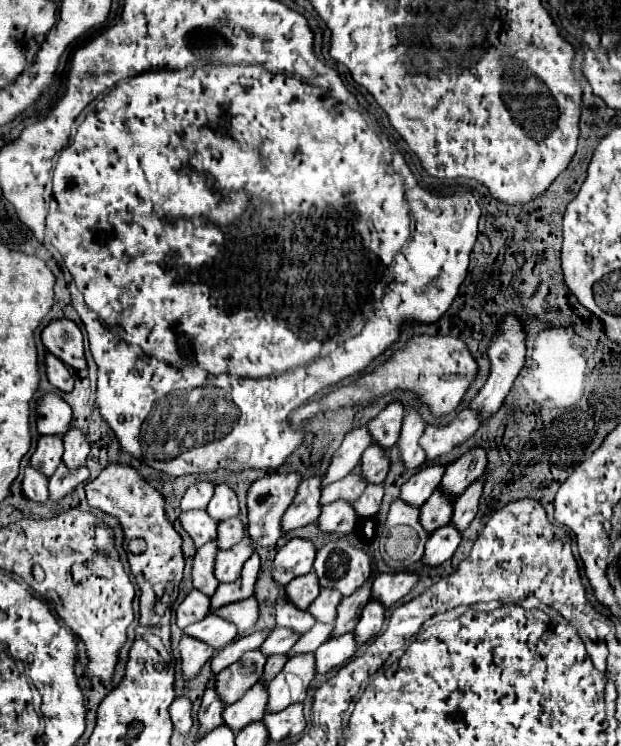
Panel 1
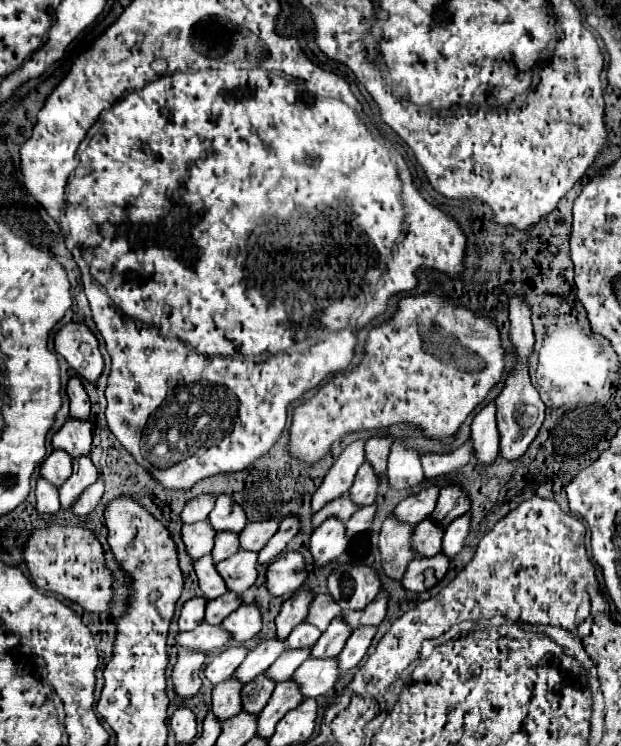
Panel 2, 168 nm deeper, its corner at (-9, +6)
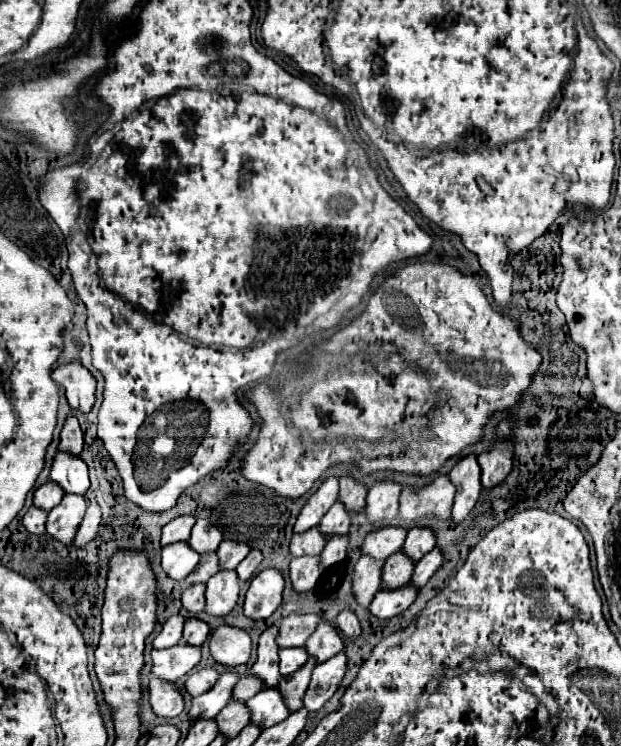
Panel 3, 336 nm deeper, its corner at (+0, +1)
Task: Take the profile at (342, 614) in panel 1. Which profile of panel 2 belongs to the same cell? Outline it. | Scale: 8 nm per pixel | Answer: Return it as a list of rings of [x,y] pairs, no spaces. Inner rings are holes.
[[[342,615],[334,617],[332,623],[328,625],[328,629],[322,633],[322,637],[316,641],[316,645],[312,649],[312,657],[338,655],[344,649],[344,645],[346,645],[350,635],[352,635],[352,629],[346,623],[346,619]]]

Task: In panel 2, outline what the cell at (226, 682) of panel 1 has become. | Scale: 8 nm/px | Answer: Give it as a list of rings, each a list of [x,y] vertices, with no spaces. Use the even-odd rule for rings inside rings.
[[[230,677],[222,683],[218,683],[212,691],[212,713],[220,717],[220,721],[226,721],[228,717],[234,717],[242,711],[242,689],[246,685],[236,677]]]

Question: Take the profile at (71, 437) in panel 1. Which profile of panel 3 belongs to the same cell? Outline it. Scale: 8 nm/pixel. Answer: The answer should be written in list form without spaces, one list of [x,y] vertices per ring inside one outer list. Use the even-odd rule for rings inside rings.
[[[63,496],[63,502],[47,516],[47,534],[63,544],[73,544],[77,528],[85,514],[85,500],[75,496]]]

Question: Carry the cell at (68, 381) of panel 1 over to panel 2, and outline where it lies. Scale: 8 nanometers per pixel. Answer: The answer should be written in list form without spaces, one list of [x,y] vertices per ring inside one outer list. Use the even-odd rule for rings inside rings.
[[[70,377],[68,381],[68,387],[66,387],[66,393],[68,393],[68,399],[70,399],[70,415],[72,417],[78,417],[78,419],[88,419],[88,413],[90,413],[90,399],[84,391],[84,385],[82,385],[82,379],[80,377]]]

